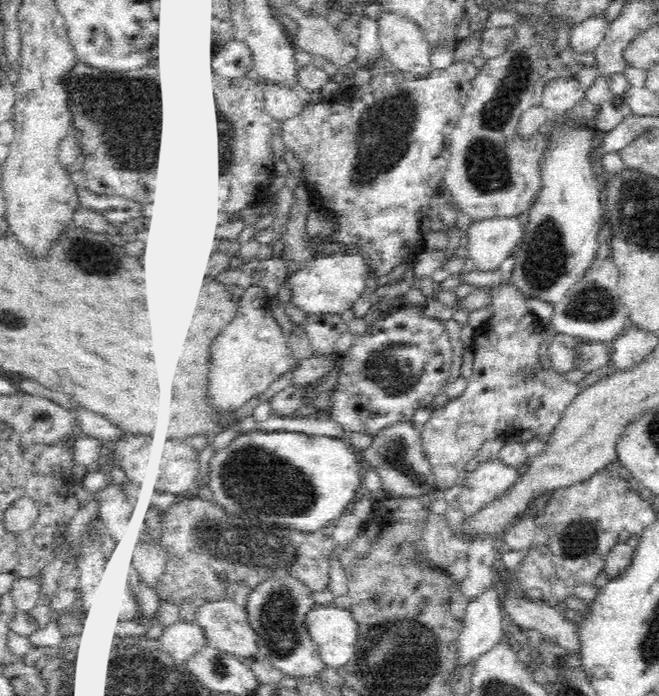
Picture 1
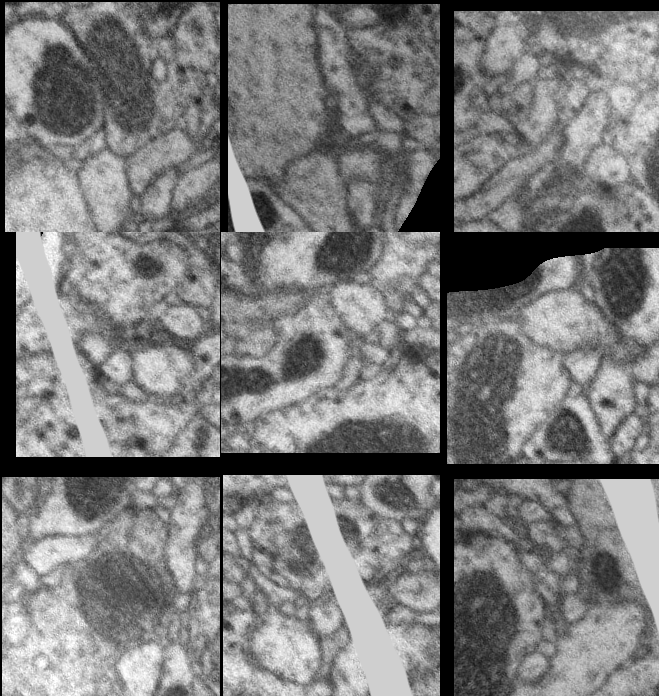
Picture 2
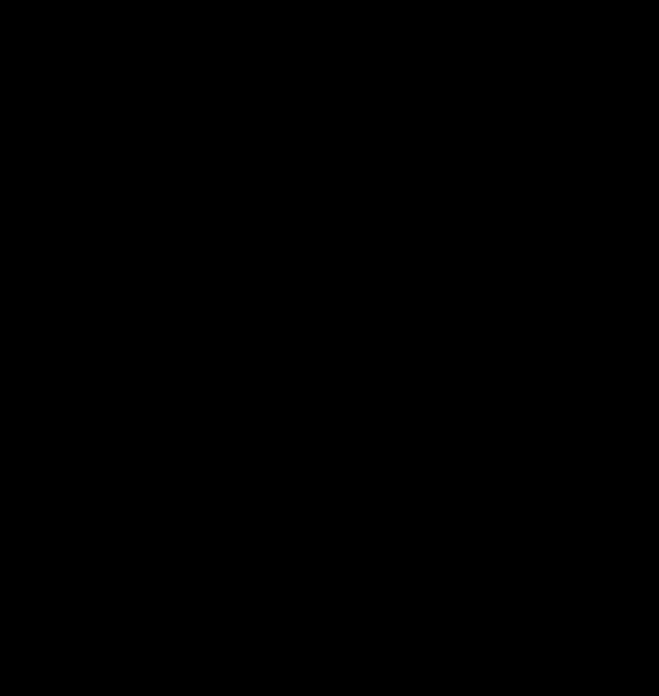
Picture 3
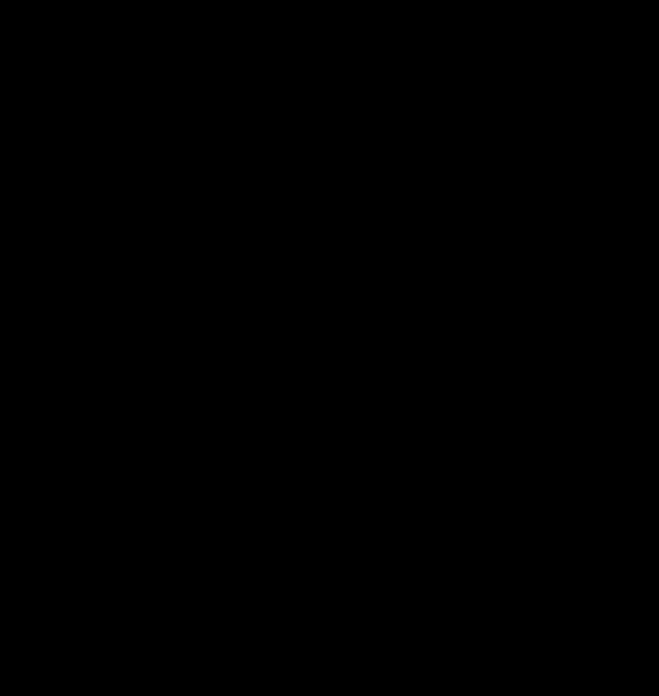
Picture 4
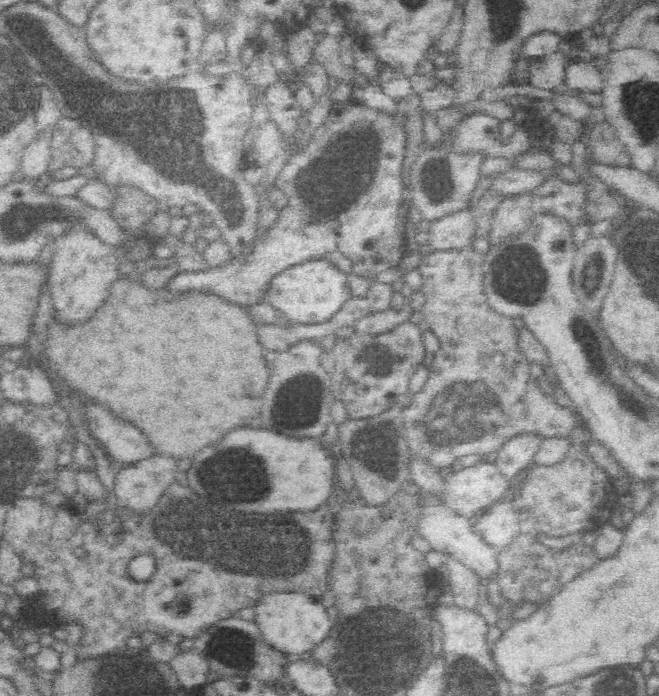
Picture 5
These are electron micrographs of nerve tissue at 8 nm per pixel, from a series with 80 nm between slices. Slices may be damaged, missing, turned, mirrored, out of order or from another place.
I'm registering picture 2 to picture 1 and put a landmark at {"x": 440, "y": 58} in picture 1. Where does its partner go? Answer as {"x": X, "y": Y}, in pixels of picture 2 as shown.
{"x": 485, "y": 16}

